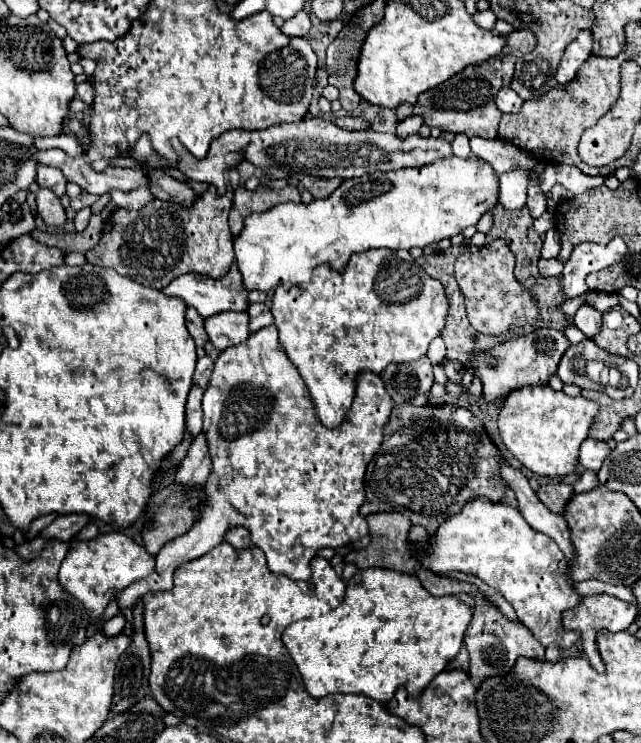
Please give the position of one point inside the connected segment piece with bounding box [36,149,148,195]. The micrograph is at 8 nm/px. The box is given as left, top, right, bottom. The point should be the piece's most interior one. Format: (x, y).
(76, 169)

